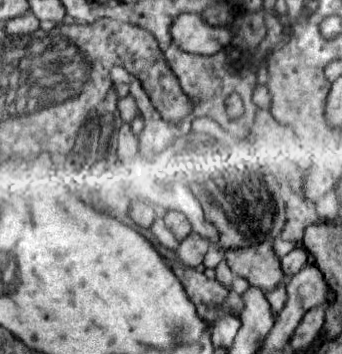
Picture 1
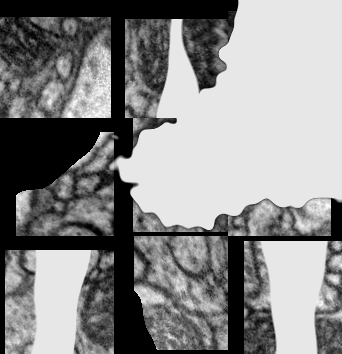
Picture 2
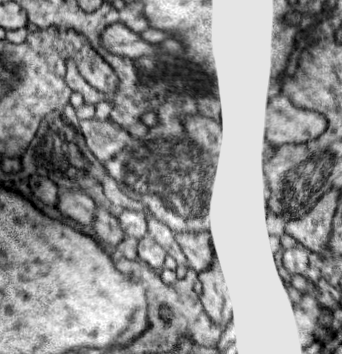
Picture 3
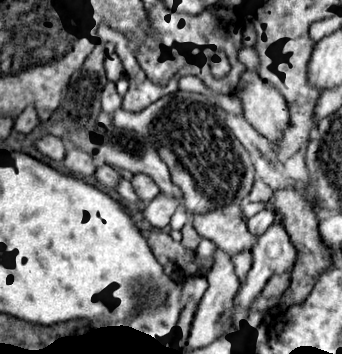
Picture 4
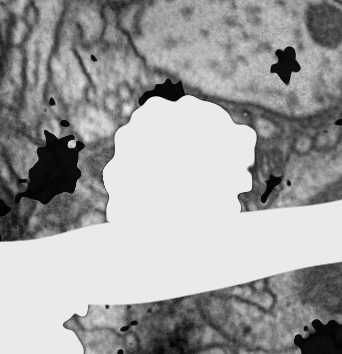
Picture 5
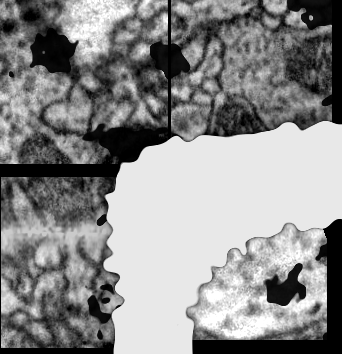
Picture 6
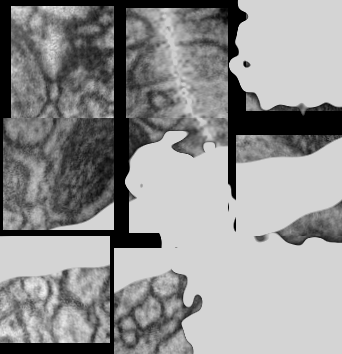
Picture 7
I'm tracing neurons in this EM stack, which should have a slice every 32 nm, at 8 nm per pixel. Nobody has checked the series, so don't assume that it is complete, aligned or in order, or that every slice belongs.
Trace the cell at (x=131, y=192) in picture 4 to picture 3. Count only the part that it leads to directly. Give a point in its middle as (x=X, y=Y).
(x=130, y=248)

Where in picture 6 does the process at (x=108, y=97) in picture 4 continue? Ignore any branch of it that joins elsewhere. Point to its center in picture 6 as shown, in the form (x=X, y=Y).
(x=189, y=123)

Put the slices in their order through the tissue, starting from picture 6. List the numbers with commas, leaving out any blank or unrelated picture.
6, 3, 7, 5, 2, 1, 4

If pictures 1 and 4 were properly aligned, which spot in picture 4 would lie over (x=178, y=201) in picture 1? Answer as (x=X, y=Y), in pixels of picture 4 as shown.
(x=145, y=165)

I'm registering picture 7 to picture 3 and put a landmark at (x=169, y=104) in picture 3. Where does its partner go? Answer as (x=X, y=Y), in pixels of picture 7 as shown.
(x=99, y=96)

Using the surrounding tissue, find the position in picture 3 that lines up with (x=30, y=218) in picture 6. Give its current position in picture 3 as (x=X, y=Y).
(x=320, y=214)

